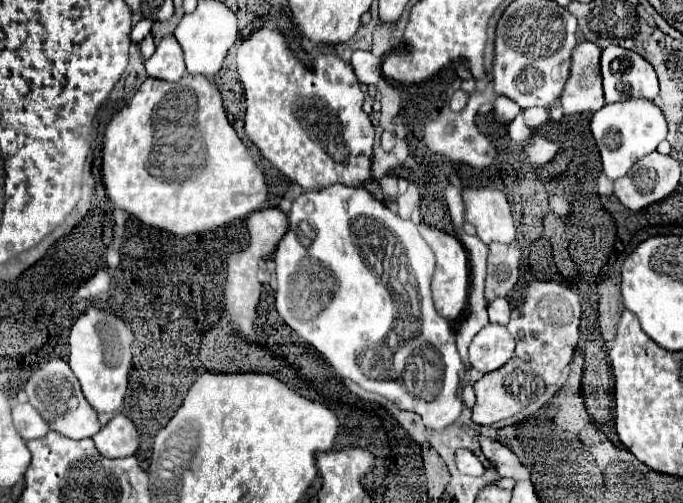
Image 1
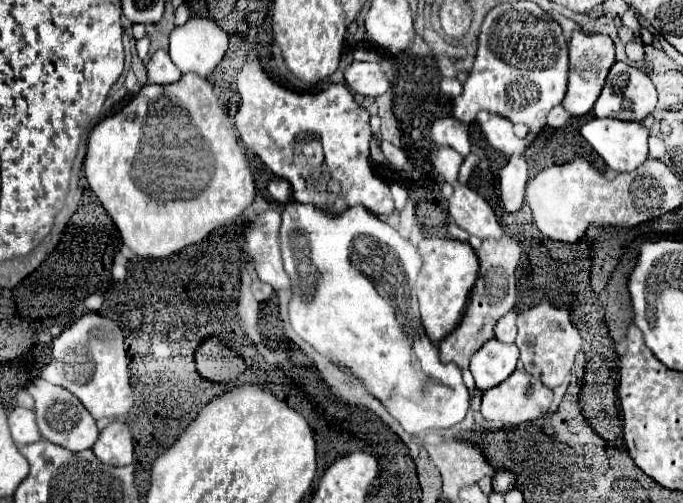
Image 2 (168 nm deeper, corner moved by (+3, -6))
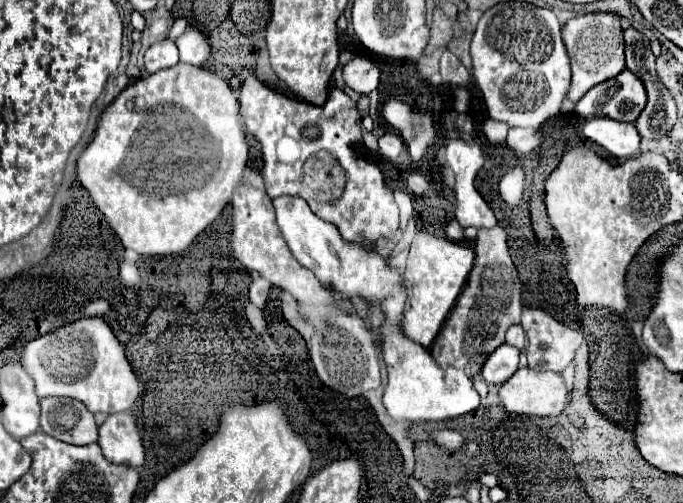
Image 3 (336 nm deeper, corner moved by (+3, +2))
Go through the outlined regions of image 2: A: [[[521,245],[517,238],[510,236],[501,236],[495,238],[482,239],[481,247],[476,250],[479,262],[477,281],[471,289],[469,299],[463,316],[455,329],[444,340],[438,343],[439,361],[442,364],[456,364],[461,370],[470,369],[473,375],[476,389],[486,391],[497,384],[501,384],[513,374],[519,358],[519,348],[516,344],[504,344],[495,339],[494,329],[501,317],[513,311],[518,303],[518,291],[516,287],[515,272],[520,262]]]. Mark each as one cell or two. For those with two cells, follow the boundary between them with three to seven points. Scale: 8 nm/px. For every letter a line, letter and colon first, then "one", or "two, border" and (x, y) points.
A: two, border (494, 338), (486, 342), (471, 357), (469, 360), (470, 368)

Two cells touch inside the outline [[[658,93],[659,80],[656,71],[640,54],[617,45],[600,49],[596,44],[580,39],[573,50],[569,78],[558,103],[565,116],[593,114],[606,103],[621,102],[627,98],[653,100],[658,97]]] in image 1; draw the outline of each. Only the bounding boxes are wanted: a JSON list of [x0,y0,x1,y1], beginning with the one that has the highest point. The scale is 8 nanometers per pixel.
[[559,39,607,115],[599,45,659,102]]

